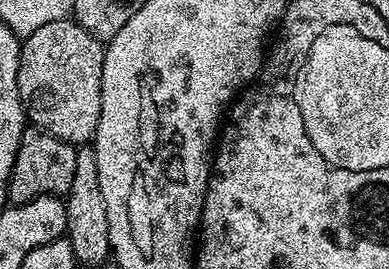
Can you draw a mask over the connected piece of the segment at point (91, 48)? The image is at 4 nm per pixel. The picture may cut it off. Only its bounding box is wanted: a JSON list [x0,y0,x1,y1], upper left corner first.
[16,19,105,143]

